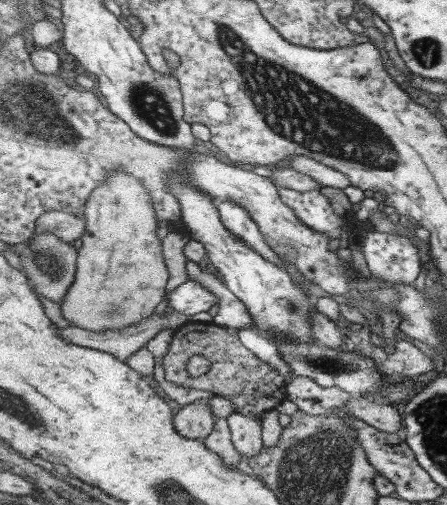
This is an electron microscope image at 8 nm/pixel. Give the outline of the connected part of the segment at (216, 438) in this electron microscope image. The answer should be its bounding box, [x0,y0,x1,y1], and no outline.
[204,417,242,471]

